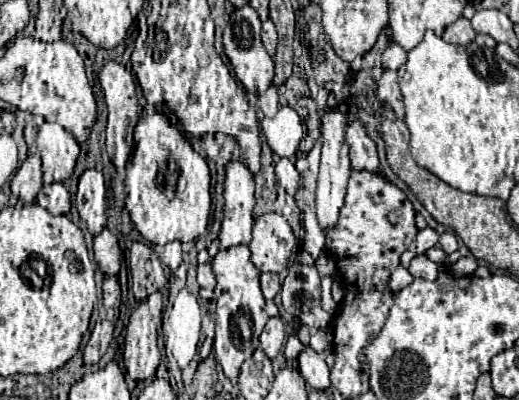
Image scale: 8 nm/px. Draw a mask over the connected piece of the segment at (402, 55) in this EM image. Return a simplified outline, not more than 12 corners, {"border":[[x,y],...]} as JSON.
{"border":[[402,47],[382,53],[382,67],[398,71],[406,63]]}

